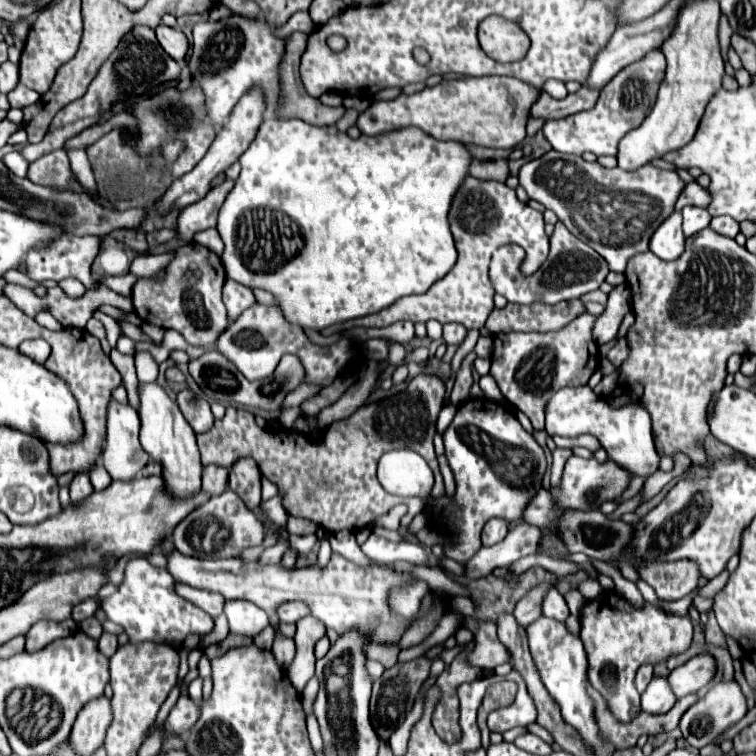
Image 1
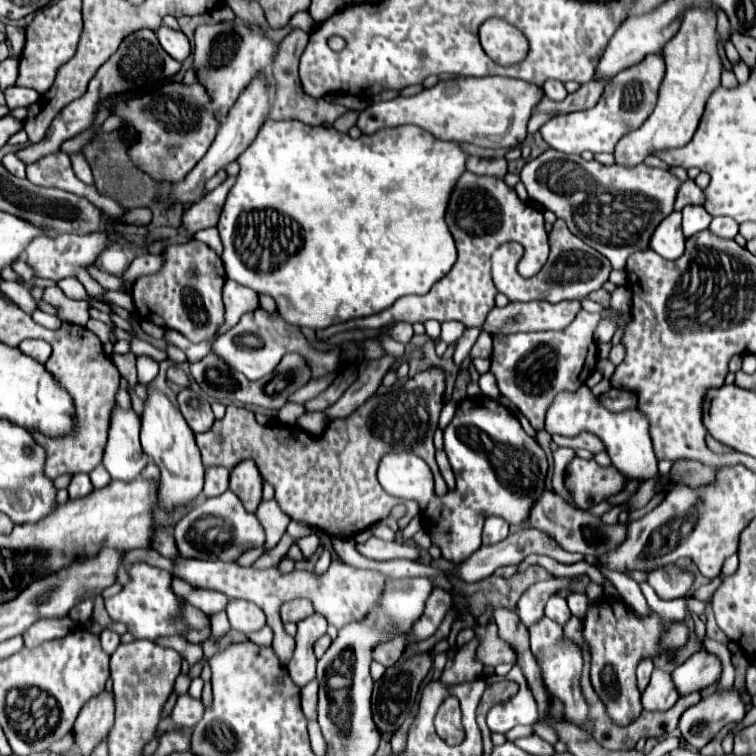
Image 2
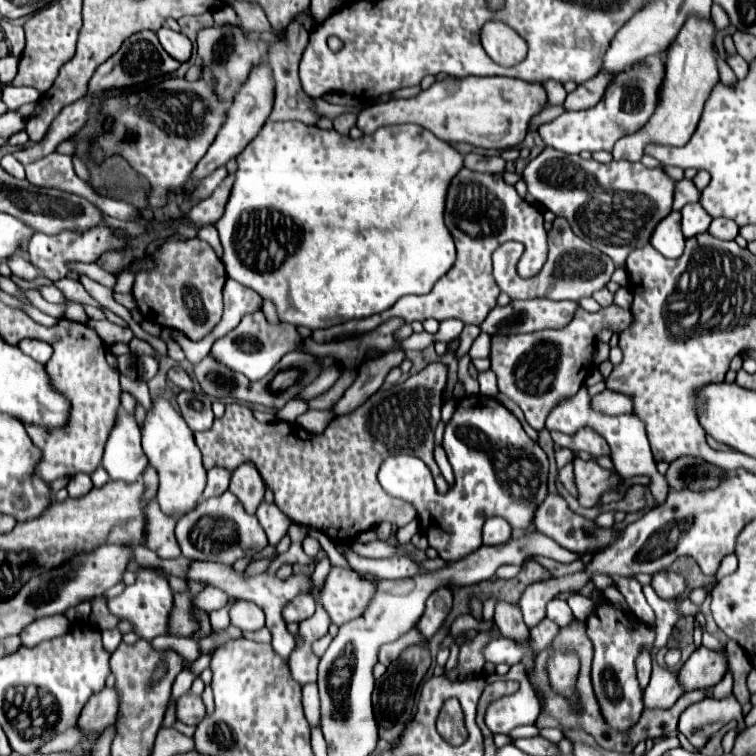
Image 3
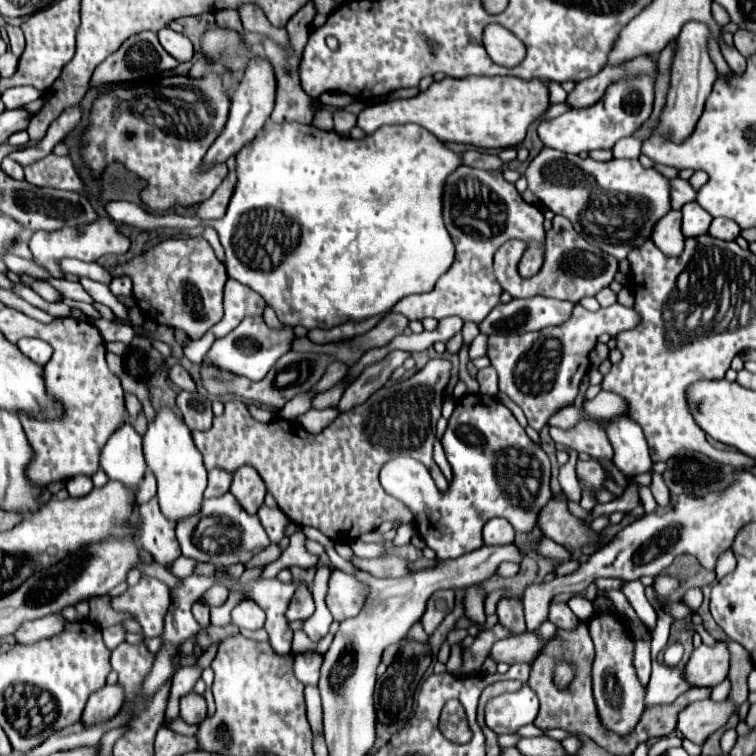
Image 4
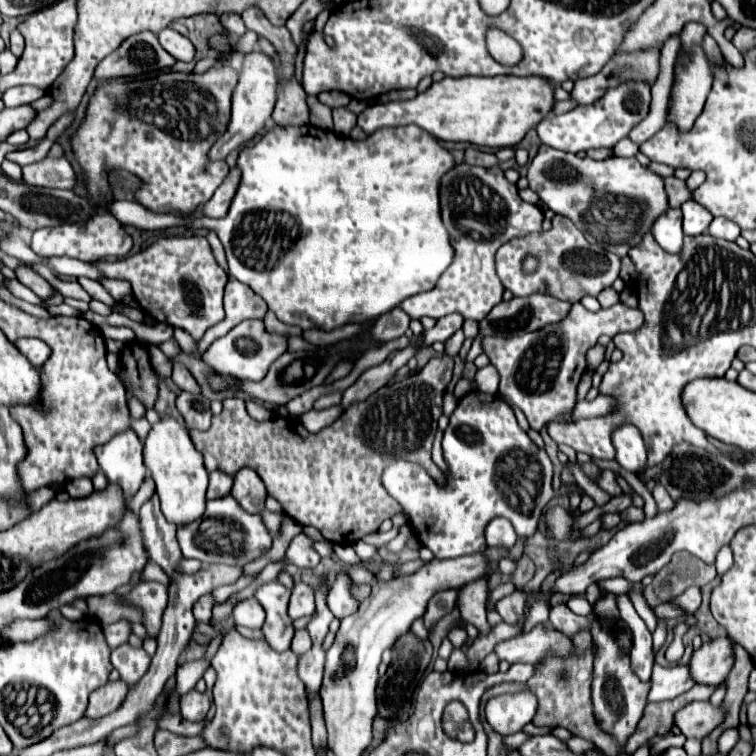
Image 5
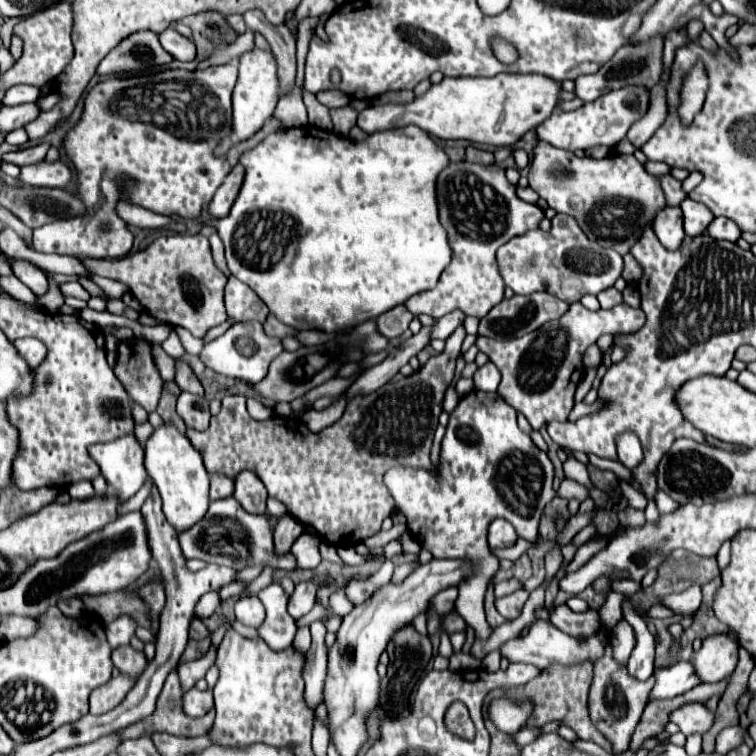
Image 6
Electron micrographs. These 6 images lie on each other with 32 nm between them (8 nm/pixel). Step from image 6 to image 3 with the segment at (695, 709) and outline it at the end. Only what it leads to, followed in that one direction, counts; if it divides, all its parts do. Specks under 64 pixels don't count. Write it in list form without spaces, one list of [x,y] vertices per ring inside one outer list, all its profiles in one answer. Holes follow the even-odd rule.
[[[734,694],[718,700],[714,696],[704,698],[688,706],[678,722],[678,730],[688,738],[694,748],[702,748],[722,726],[736,720],[742,722],[742,704],[736,700]]]

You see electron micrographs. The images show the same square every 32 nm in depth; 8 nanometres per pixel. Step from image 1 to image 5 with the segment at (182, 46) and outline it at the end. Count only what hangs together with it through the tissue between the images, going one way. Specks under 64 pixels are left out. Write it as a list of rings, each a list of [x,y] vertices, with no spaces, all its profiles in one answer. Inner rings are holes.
[[[164,28],[164,30],[158,34],[158,38],[160,38],[162,48],[164,48],[166,52],[170,52],[176,60],[180,60],[180,62],[190,62],[190,60],[194,58],[194,46],[192,46],[192,42],[190,42],[186,36],[178,34],[176,30]]]

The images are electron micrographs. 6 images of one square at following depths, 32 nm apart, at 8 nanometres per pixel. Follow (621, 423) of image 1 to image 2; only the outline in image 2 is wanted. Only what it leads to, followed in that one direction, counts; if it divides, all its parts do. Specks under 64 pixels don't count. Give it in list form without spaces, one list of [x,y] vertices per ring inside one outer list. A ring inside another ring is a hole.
[[[586,384],[574,392],[564,390],[552,400],[546,414],[546,432],[560,436],[578,436],[580,432],[596,434],[604,442],[612,464],[616,464],[616,468],[620,468],[628,478],[646,480],[658,472],[658,458],[652,448],[648,418],[644,416],[644,412],[640,412],[638,408],[610,412],[598,402],[598,398],[590,392]]]

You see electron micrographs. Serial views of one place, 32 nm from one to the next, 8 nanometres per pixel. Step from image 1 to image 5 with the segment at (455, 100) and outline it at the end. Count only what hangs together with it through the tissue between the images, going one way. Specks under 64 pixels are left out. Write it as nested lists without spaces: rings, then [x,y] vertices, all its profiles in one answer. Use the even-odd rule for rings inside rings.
[[[492,76],[492,78],[444,78],[412,100],[398,100],[368,106],[358,114],[358,126],[372,134],[382,126],[418,124],[438,140],[470,142],[488,148],[516,146],[526,132],[552,110],[552,82],[538,76]]]

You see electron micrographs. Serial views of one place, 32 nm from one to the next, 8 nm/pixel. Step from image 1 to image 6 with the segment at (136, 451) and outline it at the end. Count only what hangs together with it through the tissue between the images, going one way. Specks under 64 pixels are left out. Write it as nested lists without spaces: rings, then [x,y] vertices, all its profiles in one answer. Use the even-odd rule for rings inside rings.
[[[134,434],[120,436],[108,444],[94,444],[90,452],[108,486],[116,488],[122,502],[132,498],[148,478],[144,450]]]

